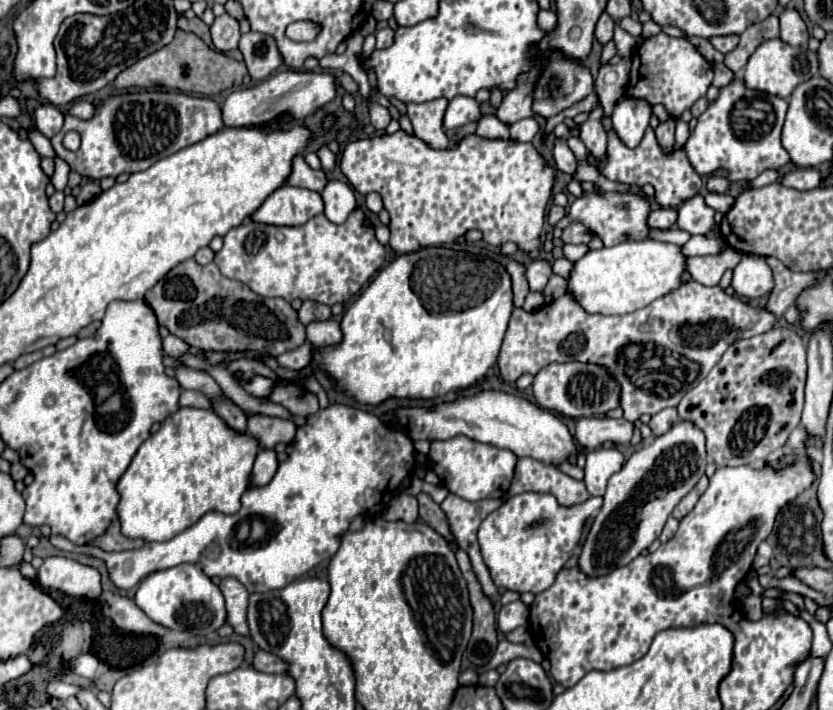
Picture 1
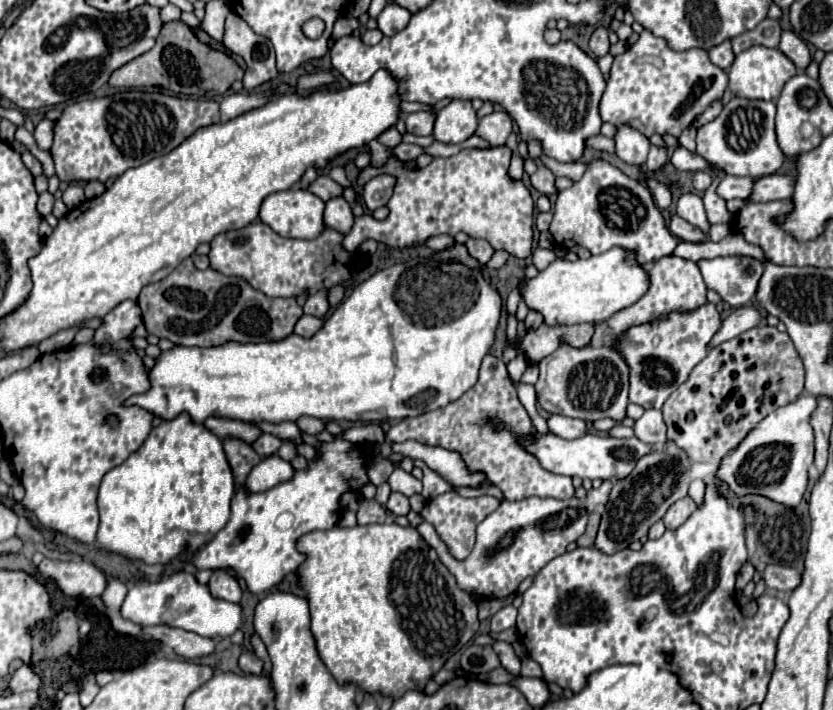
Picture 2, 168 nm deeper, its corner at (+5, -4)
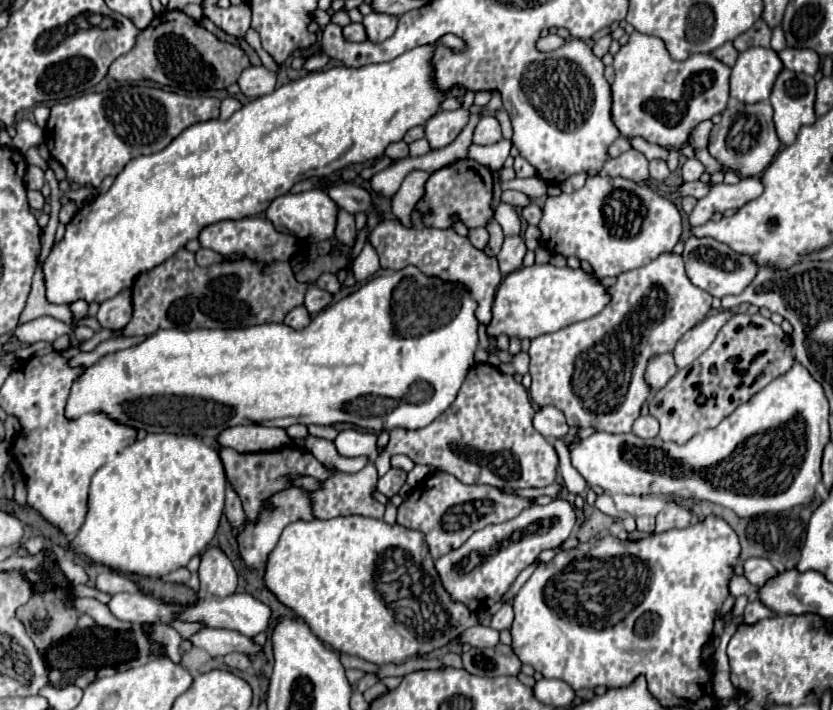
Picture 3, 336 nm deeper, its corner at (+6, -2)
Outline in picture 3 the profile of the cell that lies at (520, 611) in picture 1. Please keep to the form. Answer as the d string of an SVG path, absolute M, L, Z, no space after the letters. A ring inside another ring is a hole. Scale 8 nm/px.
M502 604L502 608L492 616L492 622L490 622L490 626L494 628L494 630L504 630L504 628L510 628L510 624L512 624L512 620L514 620L514 612L512 612L512 604Z

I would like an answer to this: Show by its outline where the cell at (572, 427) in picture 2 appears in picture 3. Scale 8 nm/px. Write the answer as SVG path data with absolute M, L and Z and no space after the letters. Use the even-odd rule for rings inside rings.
M544 406L534 416L534 428L546 438L564 438L568 434L568 424L564 414L554 406Z

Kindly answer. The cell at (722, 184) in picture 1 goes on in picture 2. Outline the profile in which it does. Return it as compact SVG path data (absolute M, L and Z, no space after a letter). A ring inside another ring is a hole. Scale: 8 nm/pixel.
M695 172L693 174L693 186L695 186L697 192L707 190L711 186L711 182L713 182L713 178L711 178L709 172Z

